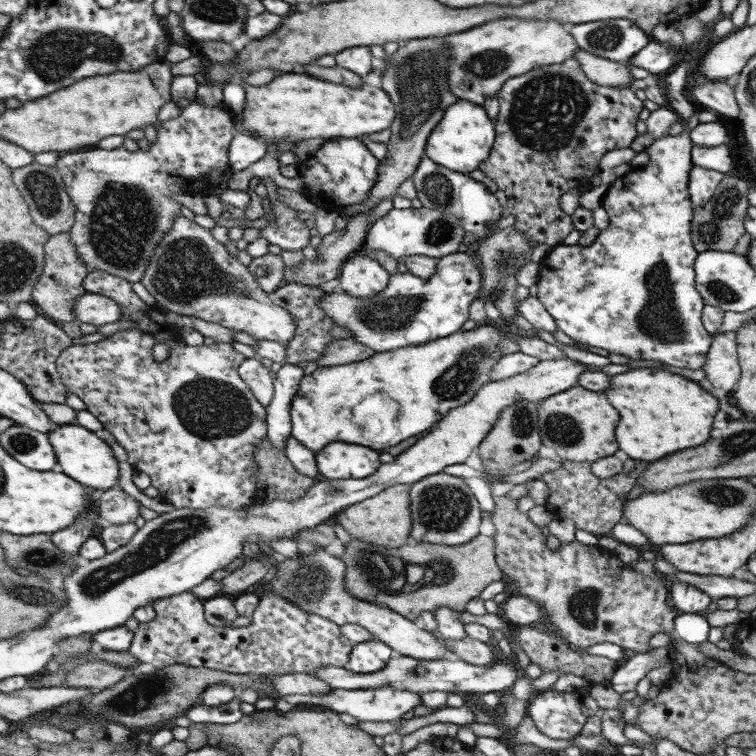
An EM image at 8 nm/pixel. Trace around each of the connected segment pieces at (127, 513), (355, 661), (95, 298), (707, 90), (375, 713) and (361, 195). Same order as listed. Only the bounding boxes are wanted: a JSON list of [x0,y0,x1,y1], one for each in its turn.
[[98,489,141,525],[346,639,392,674],[72,293,120,326],[691,80,738,120],[274,685,419,722],[297,138,379,211]]

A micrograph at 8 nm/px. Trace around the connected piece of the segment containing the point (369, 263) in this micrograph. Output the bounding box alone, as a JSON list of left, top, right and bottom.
[337,254,388,299]

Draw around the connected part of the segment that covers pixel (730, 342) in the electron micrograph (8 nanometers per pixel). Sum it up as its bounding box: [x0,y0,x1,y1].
[703,331,740,392]

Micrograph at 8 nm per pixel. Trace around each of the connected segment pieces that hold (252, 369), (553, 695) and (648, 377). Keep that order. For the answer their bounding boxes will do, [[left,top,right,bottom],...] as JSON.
[[237,357,273,407],[526,687,598,739],[603,368,718,463]]

